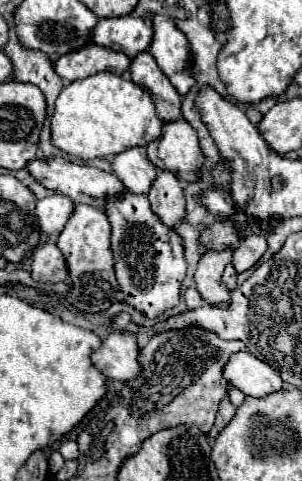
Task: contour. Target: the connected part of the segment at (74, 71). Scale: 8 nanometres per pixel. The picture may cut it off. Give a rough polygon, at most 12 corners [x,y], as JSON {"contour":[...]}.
{"contour":[[89,44],[55,62],[63,82],[127,74],[131,58]]}

